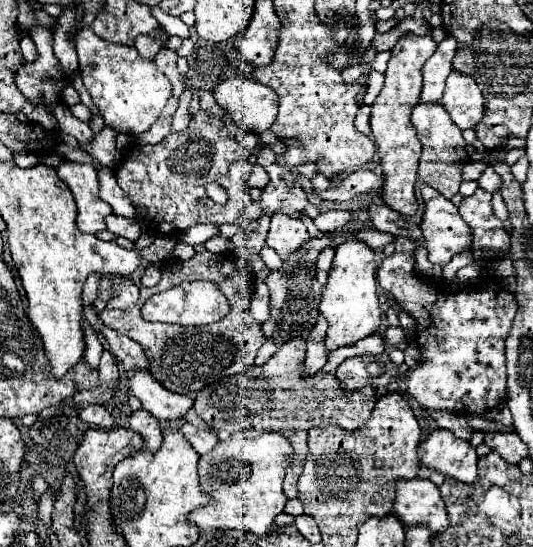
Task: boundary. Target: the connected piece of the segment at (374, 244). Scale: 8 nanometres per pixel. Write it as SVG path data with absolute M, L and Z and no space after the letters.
M369 227L369 229L361 229L359 233L355 233L355 237L357 237L357 239L363 239L371 249L385 247L387 243L391 243L391 241L395 239L395 237L387 235L387 233L381 233L381 231L373 229L373 227Z

